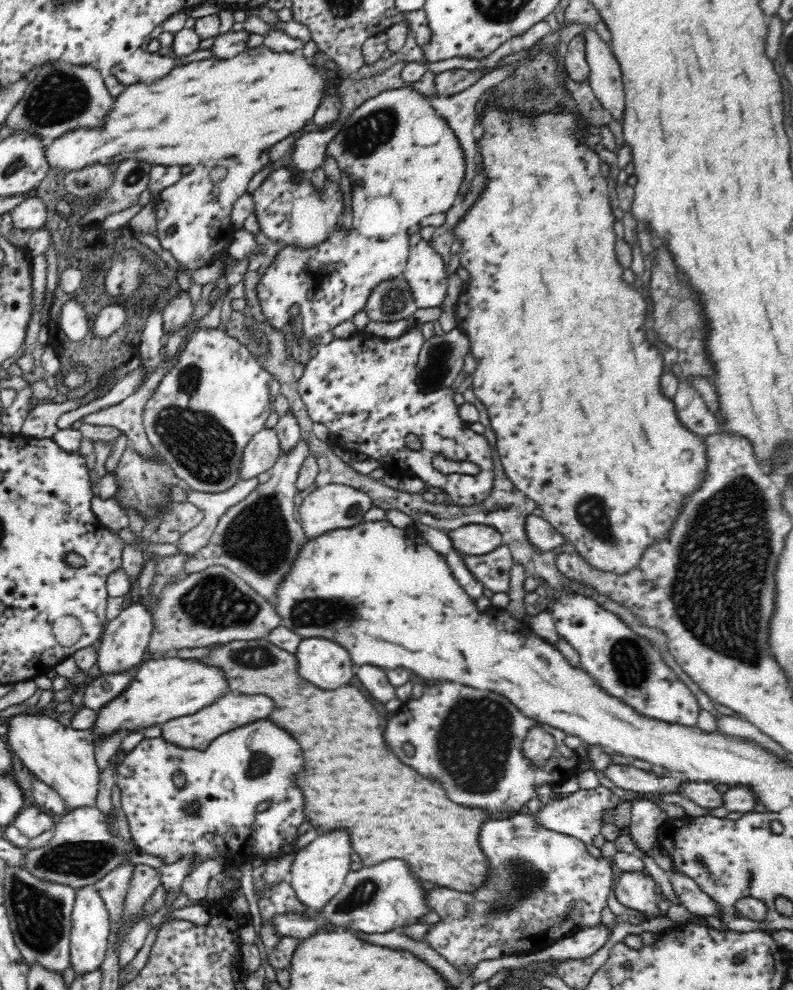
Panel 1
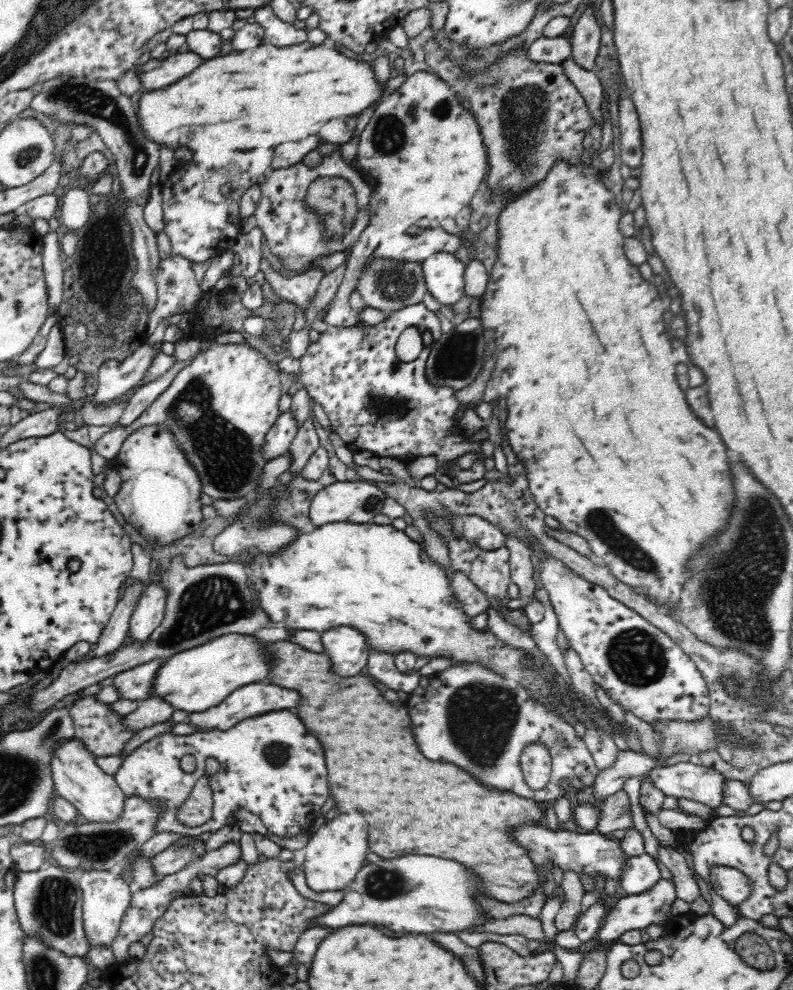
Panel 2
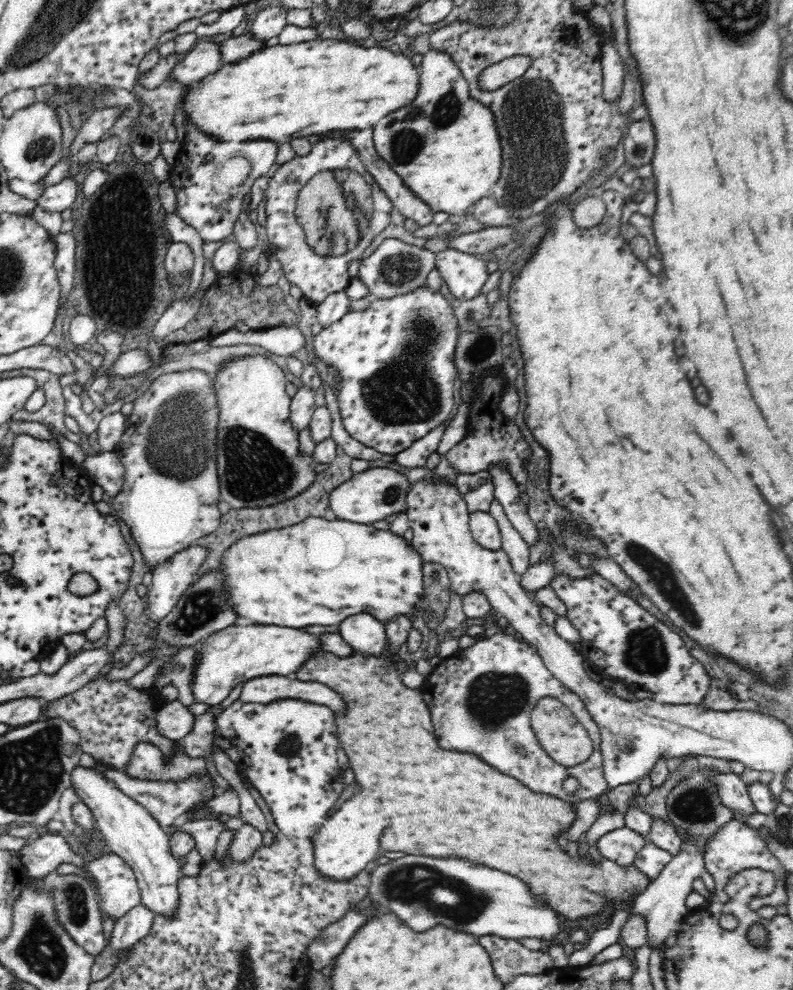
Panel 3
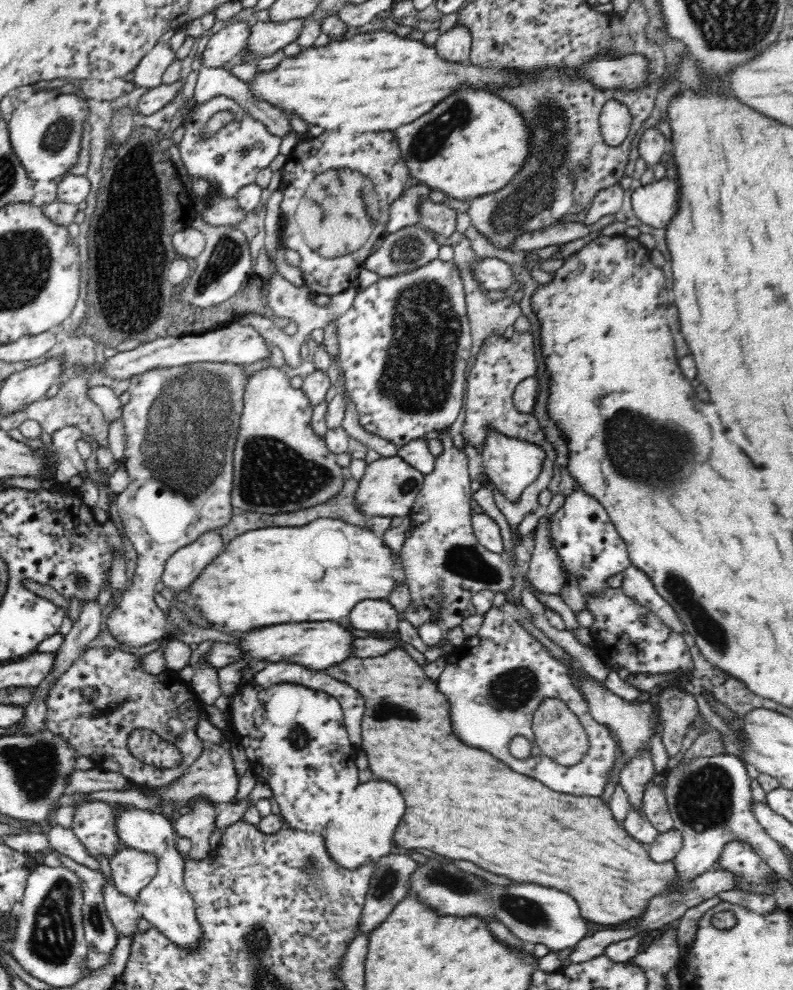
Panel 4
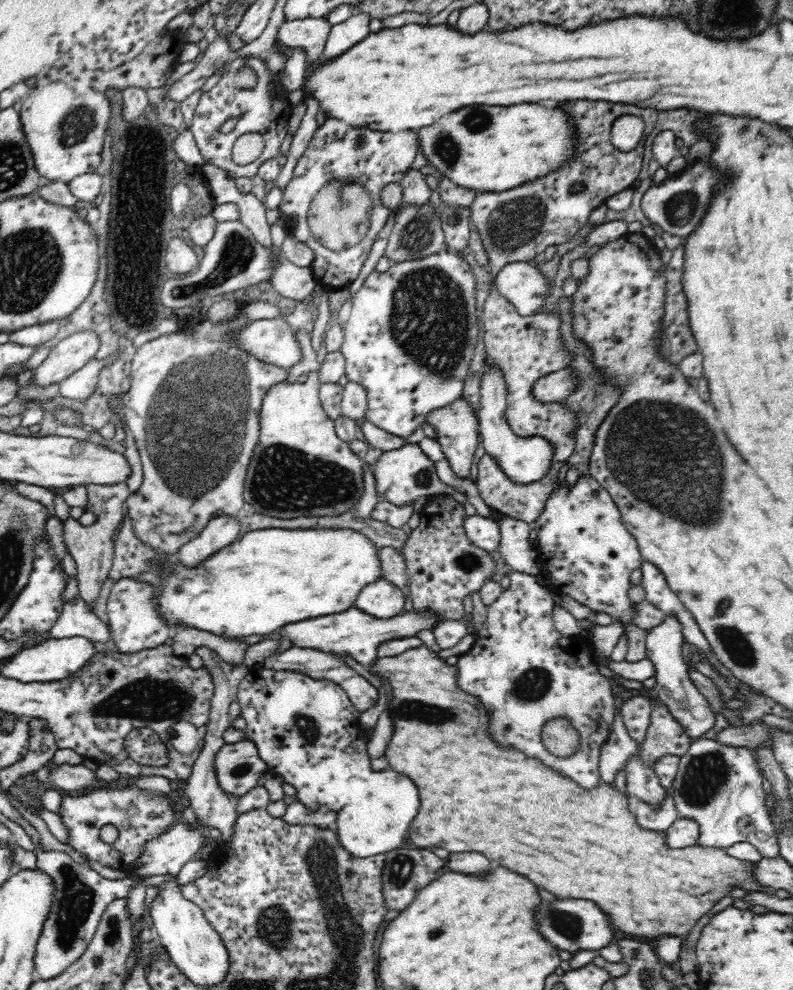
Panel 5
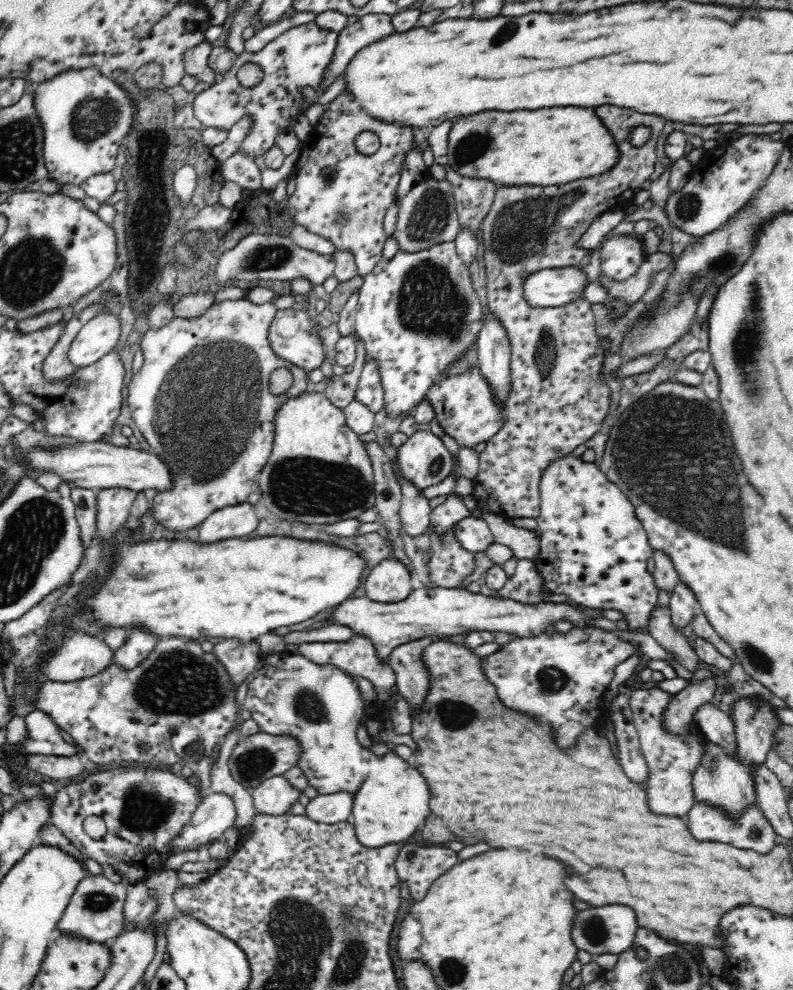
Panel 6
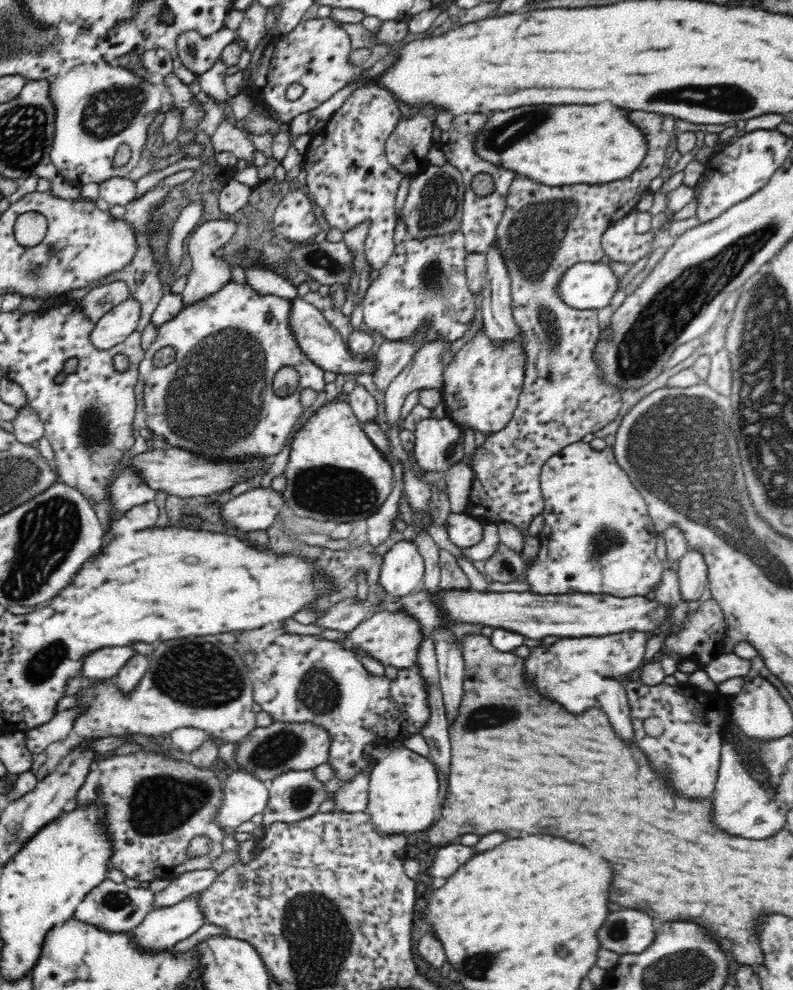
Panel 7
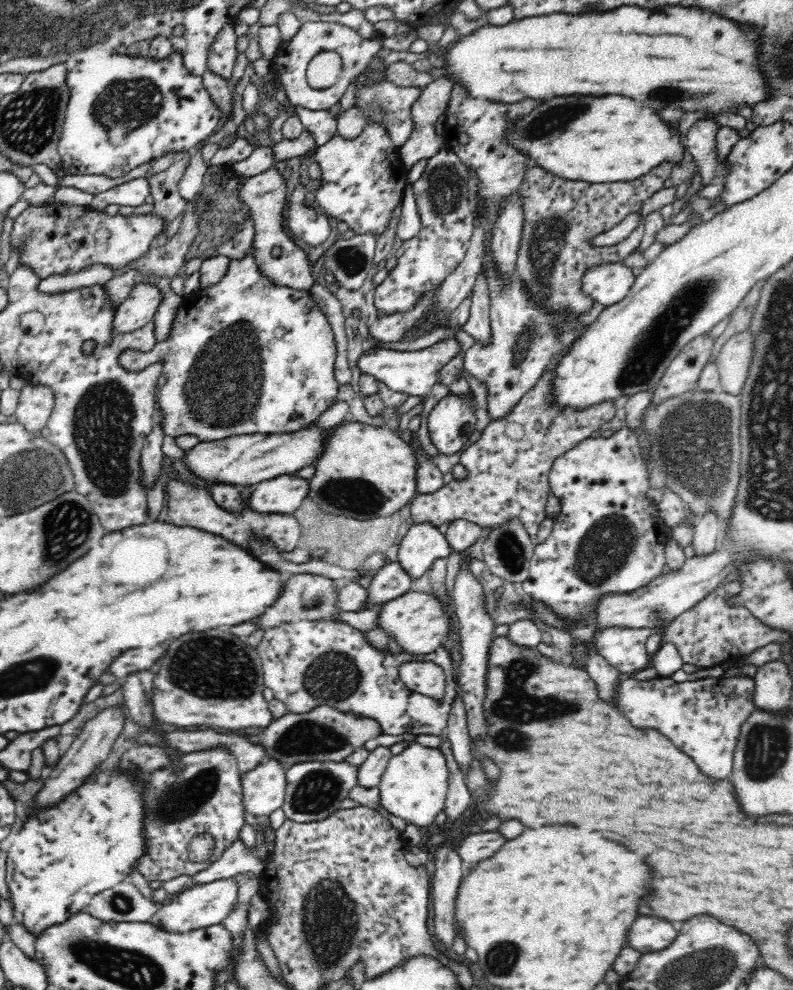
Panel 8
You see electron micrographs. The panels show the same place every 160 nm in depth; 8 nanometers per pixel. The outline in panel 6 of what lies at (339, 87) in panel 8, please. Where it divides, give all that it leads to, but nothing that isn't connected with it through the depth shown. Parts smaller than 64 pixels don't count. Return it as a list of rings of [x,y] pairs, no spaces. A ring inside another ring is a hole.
[[[310,23],[302,24],[290,28],[256,53],[244,50],[242,54],[236,54],[232,66],[223,73],[222,82],[214,83],[194,98],[194,116],[200,121],[202,128],[217,128],[227,132],[240,119],[250,119],[252,126],[236,151],[252,159],[265,154],[276,144],[276,136],[291,129],[302,113],[300,100],[303,95],[300,88],[306,84],[315,90],[320,88],[320,78],[324,74],[324,68],[330,64],[337,37],[336,32],[321,30]],[[248,62],[260,66],[264,78],[258,86],[244,89],[244,86],[239,85],[236,73],[241,66],[248,66]]]

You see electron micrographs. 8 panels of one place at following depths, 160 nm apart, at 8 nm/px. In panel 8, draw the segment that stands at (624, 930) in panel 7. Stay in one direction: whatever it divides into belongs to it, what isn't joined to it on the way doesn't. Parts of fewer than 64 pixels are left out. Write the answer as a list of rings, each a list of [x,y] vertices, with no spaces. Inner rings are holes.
[[[650,916],[636,918],[632,930],[628,930],[626,946],[641,954],[659,952],[667,948],[678,935],[677,928],[672,928],[670,922]]]

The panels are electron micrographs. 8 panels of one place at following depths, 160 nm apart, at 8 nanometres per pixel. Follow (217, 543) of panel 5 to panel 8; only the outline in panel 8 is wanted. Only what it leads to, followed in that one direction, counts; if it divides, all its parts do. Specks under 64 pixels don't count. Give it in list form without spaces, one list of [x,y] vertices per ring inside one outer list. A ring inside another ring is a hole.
[[[284,474],[256,484],[246,506],[257,514],[292,514],[306,499],[308,489],[304,478]]]

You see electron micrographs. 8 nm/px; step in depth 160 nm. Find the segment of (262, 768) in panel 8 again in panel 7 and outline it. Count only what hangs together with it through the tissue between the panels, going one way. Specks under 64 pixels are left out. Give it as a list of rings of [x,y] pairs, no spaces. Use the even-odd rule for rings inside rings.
[[[236,771],[232,773],[222,788],[224,796],[214,814],[214,823],[230,831],[254,814],[262,813],[268,802],[268,784],[250,773]]]

